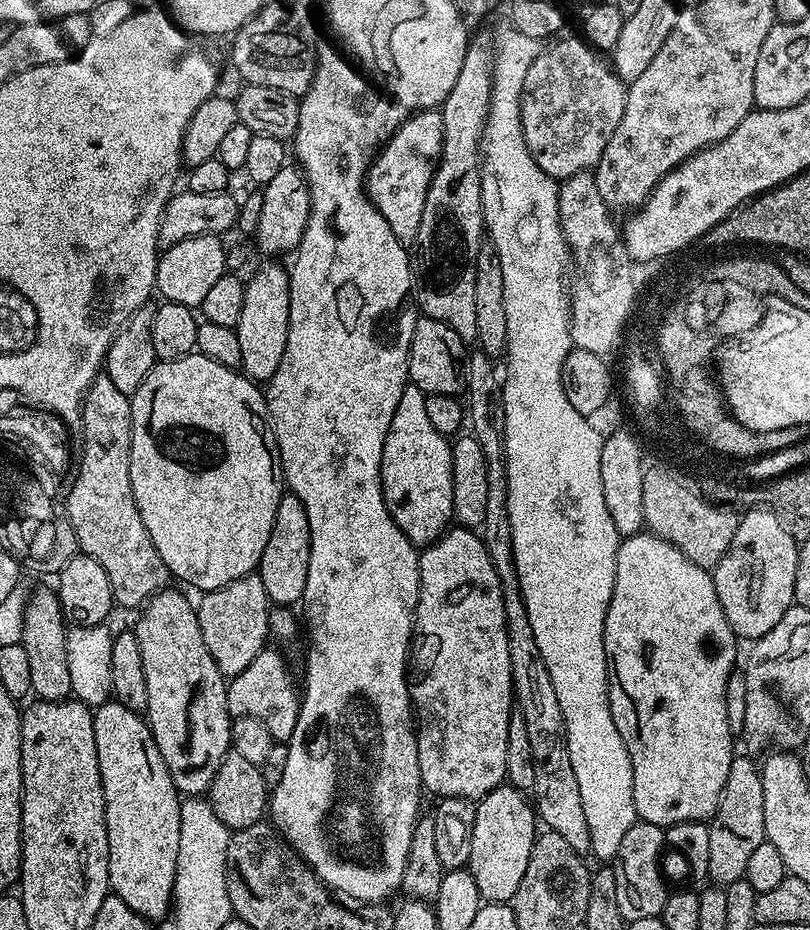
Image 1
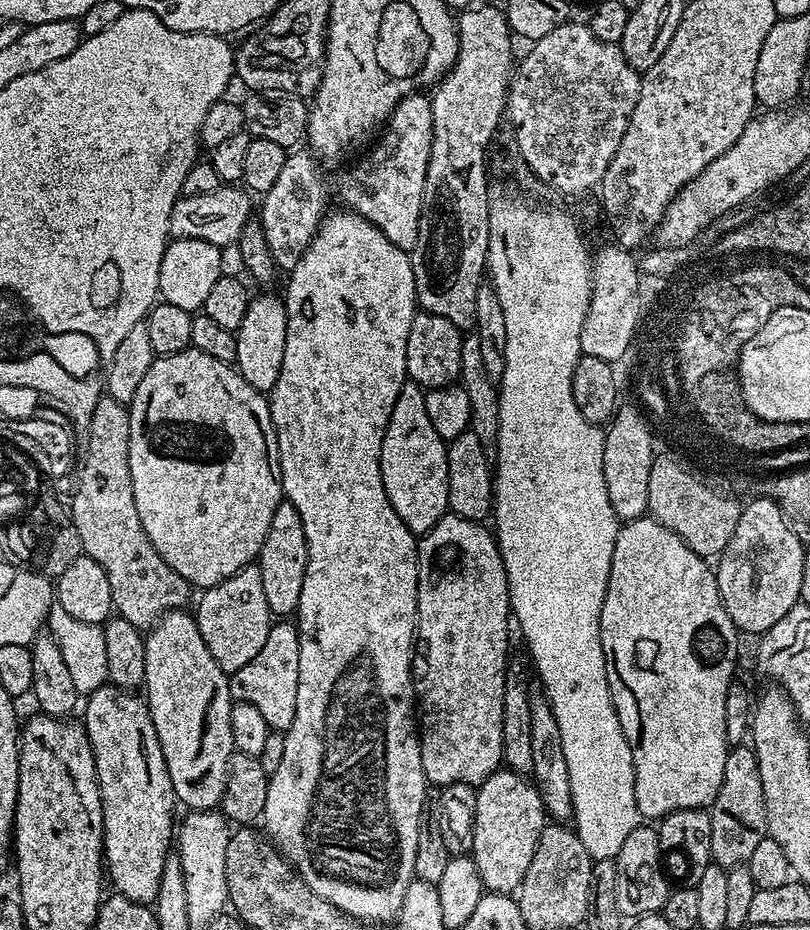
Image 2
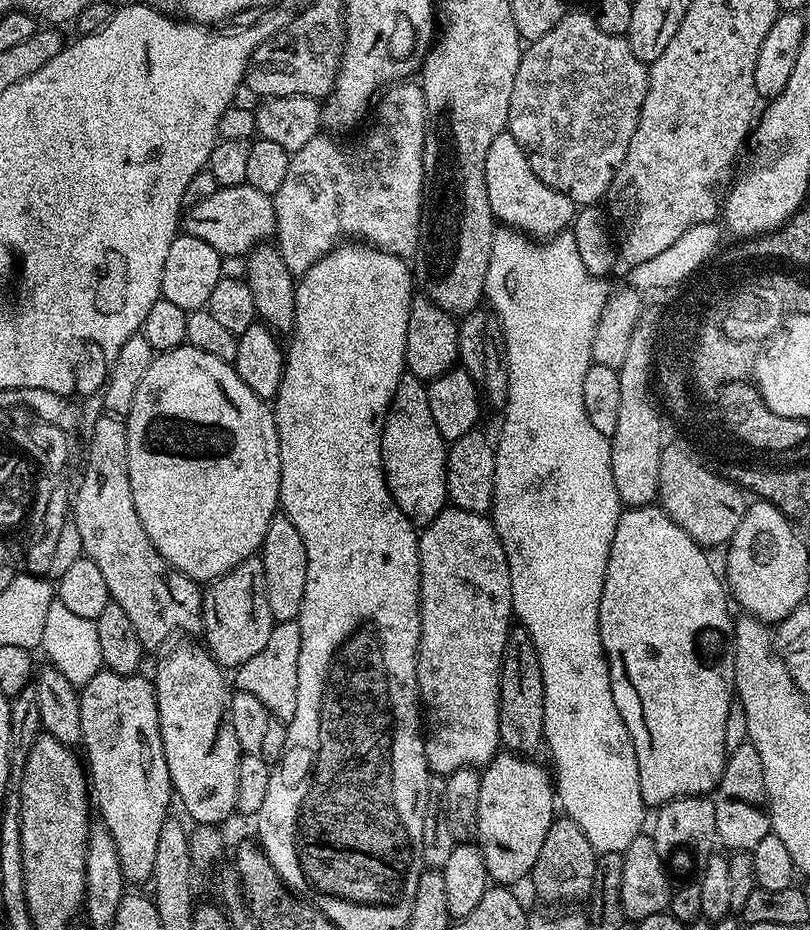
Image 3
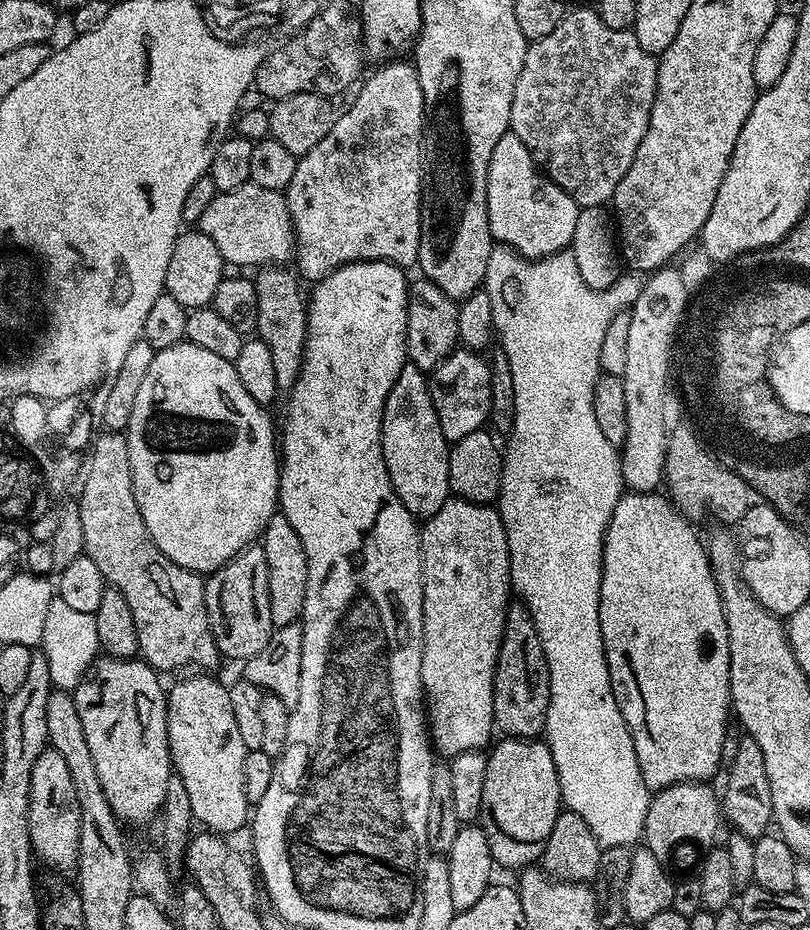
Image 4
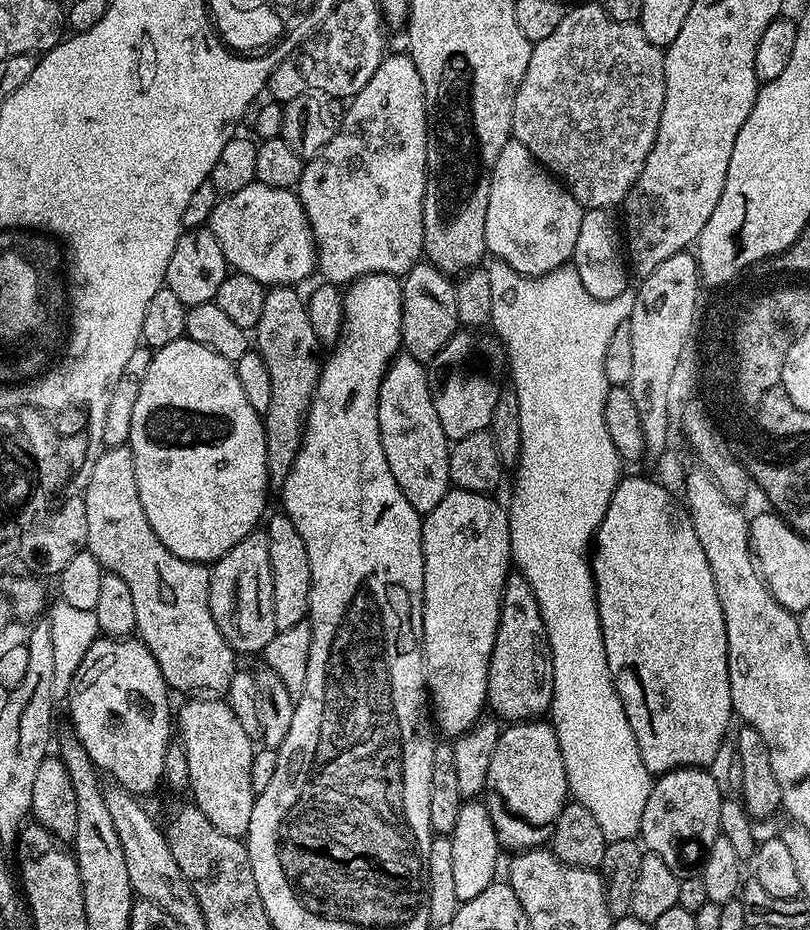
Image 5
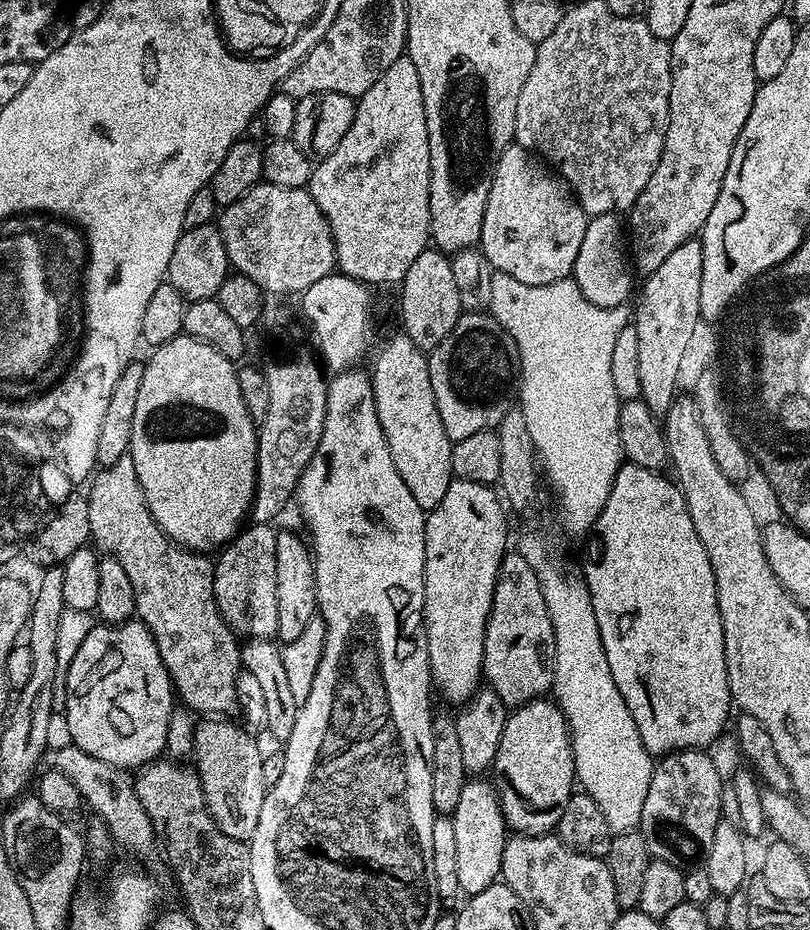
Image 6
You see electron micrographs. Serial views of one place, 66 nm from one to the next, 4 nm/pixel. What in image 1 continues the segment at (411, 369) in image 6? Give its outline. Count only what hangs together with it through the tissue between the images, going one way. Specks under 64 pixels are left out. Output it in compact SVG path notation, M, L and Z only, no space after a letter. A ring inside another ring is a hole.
M408 383L402 390L402 398L398 398L398 406L394 410L394 422L390 422L390 430L386 434L386 446L382 446L382 466L380 467L384 501L390 510L390 518L398 522L398 530L410 538L417 546L433 544L453 523L452 499L454 498L454 478L452 477L452 446L449 437L438 434L430 417L426 415L426 394L418 390L418 386Z

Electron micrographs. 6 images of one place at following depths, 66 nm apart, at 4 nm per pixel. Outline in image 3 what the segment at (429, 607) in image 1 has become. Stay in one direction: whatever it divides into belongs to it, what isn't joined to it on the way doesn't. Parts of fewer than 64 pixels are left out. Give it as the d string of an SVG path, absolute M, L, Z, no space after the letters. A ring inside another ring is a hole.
M451 506L444 507L441 512L436 515L429 524L423 525L422 531L419 533L418 539L420 541L420 649L416 655L416 684L420 688L420 703L422 705L422 724L426 729L424 732L424 749L426 750L426 762L429 769L435 775L449 776L454 770L462 770L463 768L475 768L477 770L483 769L484 765L489 764L495 758L497 752L501 751L502 745L500 742L500 731L498 730L498 710L500 709L500 667L502 666L502 658L506 650L506 642L508 641L508 633L510 625L514 620L514 613L512 611L512 591L510 590L510 566L506 558L506 550L502 550L502 542L496 533L496 527L492 524L491 519L487 515L479 512L471 512L470 510L462 510L461 508L454 508Z

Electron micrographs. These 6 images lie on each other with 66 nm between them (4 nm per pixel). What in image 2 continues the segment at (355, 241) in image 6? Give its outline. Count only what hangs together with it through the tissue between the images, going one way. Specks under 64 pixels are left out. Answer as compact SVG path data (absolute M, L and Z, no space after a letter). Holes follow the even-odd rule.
M424 94L406 97L393 110L379 139L367 149L365 160L340 180L340 196L348 203L345 205L378 226L394 246L407 253L411 253L418 242L418 222L433 130L431 99ZM300 151L288 152L280 177L268 192L263 193L261 200L264 201L258 204L258 217L266 234L266 244L280 270L291 270L300 261L330 208L328 184L320 173L317 157L311 151Z

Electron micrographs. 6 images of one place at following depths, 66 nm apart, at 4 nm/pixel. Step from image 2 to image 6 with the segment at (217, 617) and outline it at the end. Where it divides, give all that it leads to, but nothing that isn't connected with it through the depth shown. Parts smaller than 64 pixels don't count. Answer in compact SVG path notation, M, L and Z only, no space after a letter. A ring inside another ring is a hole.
M271 523L252 524L232 537L219 553L214 567L214 598L222 618L240 638L270 640L278 630L278 586L274 574L274 542L277 529Z

